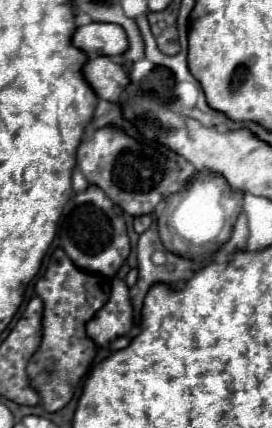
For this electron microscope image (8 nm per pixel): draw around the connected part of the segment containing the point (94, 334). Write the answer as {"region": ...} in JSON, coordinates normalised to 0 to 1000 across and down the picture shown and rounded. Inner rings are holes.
{"region":[[[419,650],[404,701],[316,757],[316,776],[360,808],[397,813],[404,794],[463,785],[485,757],[493,757],[493,743],[485,743],[485,710],[471,696],[471,668],[456,654]]]}

